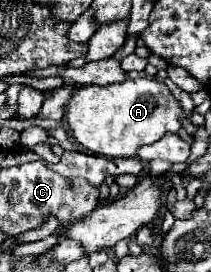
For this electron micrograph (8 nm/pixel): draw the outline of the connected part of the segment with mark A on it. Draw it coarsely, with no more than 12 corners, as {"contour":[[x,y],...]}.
{"contour":[[164,82],[80,86],[64,118],[106,158],[178,132],[184,112]]}

